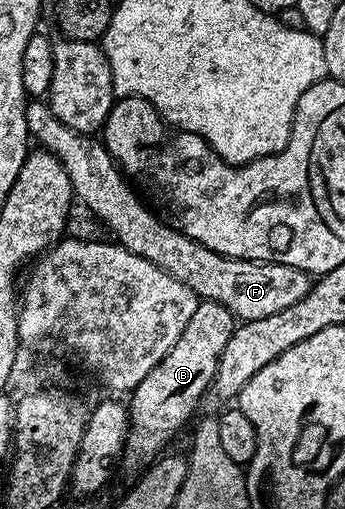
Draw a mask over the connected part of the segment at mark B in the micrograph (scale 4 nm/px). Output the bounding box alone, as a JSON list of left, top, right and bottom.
[121,300,237,476]

